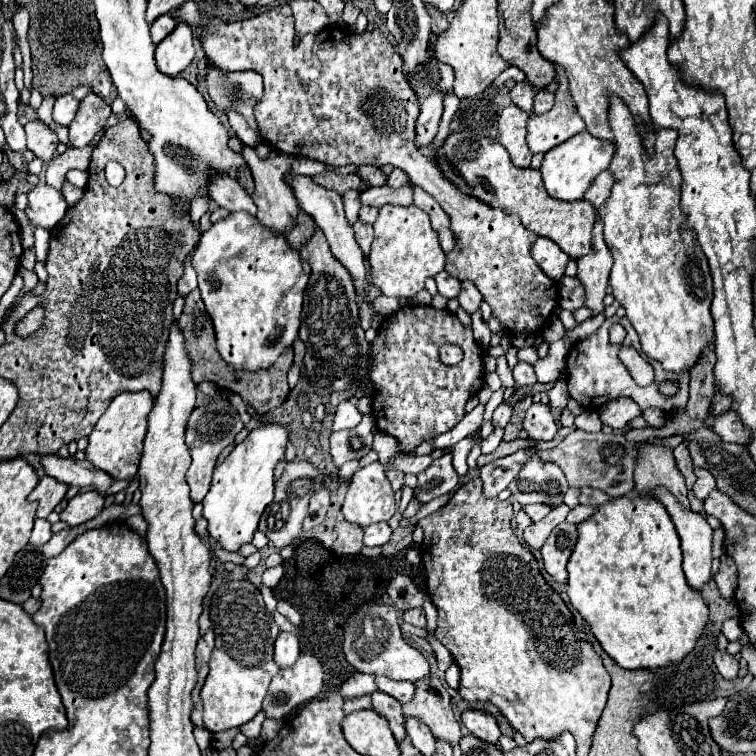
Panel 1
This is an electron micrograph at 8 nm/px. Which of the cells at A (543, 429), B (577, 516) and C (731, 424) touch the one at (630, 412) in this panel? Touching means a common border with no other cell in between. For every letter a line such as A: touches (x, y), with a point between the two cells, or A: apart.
A: apart
B: apart
C: apart

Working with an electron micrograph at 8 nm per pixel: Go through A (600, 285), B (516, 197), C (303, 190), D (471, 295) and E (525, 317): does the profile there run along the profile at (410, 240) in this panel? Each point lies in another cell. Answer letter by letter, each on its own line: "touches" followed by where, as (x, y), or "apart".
A: apart
B: apart
C: touches (367, 266)
D: apart
E: touches (445, 261)

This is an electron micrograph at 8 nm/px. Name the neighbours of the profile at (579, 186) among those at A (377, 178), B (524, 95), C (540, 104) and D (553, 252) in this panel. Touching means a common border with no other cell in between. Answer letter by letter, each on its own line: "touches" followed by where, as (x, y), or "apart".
A: apart
B: apart
C: apart
D: apart

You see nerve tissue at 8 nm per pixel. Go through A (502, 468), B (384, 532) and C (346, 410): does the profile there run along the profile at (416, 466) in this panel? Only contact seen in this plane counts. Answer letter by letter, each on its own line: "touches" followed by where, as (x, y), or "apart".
A: apart
B: apart
C: apart

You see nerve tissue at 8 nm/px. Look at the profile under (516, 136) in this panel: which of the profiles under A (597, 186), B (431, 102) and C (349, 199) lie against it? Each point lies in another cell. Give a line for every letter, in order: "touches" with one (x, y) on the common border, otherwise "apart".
A: apart
B: apart
C: apart

